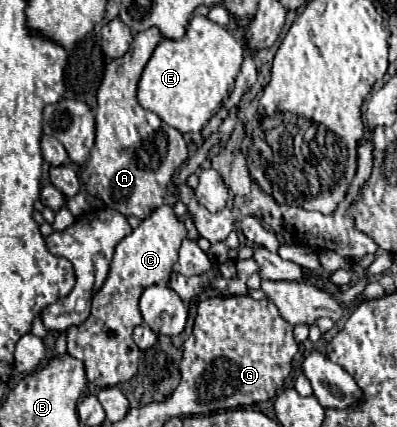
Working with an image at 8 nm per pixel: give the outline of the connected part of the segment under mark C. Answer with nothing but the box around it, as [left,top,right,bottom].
[67,204,185,388]

